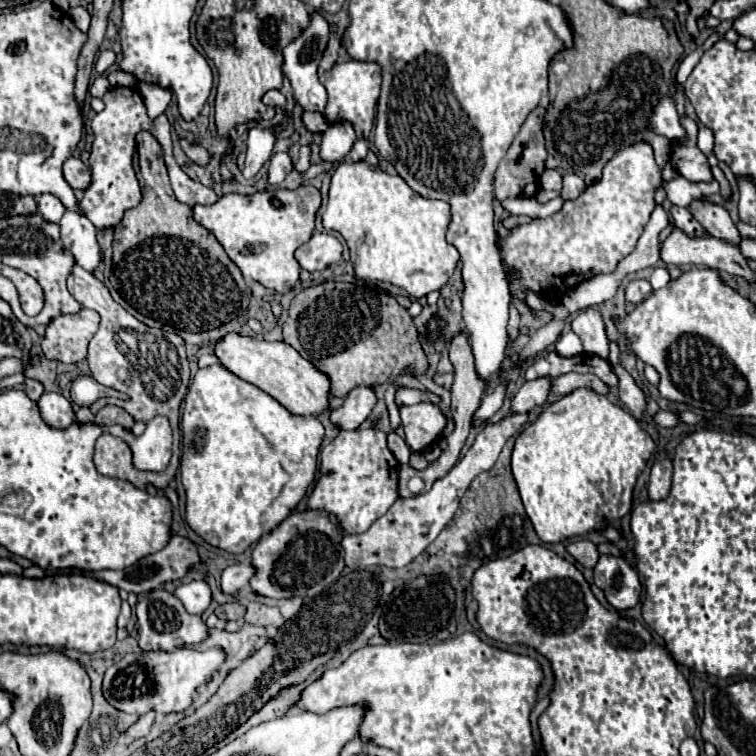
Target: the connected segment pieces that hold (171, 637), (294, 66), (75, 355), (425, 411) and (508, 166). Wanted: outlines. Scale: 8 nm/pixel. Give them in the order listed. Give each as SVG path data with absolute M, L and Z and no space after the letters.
M157 588L157 590L143 594L137 602L135 614L137 614L137 622L139 622L139 646L141 646L141 650L155 650L155 652L165 650L165 652L169 652L169 650L181 648L185 644L195 644L195 642L203 640L203 636L207 636L207 626L201 620L201 616L187 614L183 604L179 604L179 600L163 588Z
M313 12L309 26L287 48L283 48L283 64L281 64L281 70L283 70L283 74L291 82L291 90L293 90L293 96L295 96L297 104L303 110L309 110L309 112L323 112L323 108L327 104L327 90L317 80L317 68L319 68L321 56L325 52L325 46L329 42L329 34L331 34L329 22L319 12Z
M81 310L81 314L63 314L51 320L41 340L43 356L75 364L87 356L87 346L99 328L99 314Z
M418 403L415 406L399 408L405 442L413 452L429 450L445 430L446 417L439 406L433 405Z
M537 106L531 116L527 116L523 128L519 130L519 134L515 136L511 148L507 150L505 158L501 160L495 176L493 176L493 188L495 188L495 198L499 202L503 202L505 198L511 196L519 196L523 194L525 186L529 182L539 180L541 172L545 170L545 158L547 158L547 150L545 150L545 138L543 138L543 118L545 118L545 108Z

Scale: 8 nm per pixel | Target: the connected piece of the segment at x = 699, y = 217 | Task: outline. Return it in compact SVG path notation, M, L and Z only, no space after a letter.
M697 198L689 204L689 212L703 226L707 236L721 238L721 240L727 240L727 242L739 246L741 236L733 224L729 212L723 206L717 206L717 204L711 204L707 200Z

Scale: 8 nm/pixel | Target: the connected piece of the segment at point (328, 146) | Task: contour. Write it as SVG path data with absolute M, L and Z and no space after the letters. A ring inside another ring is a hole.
M331 124L321 138L319 158L321 162L339 162L343 160L355 142L355 130L351 124Z

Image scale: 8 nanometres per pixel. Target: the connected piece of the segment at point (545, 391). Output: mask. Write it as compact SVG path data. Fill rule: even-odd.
M531 380L531 382L525 382L521 386L521 390L513 396L509 414L535 410L537 406L541 406L549 398L549 388L551 388L551 380Z

